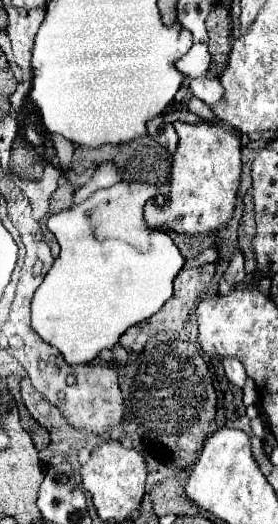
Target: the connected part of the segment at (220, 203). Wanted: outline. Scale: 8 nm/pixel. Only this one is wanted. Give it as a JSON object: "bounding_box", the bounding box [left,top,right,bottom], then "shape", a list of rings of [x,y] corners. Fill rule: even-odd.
{"bounding_box":[145,123,241,233],"shape":[[[173,123],[179,145],[171,163],[171,191],[163,207],[145,205],[145,221],[151,229],[173,229],[177,233],[215,233],[227,225],[241,179],[241,135],[229,133],[221,125]]]}

